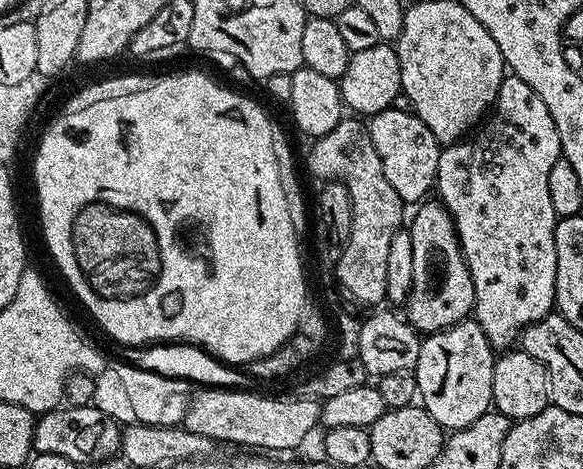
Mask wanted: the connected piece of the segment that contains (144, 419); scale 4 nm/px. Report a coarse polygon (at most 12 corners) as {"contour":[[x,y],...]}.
{"contour":[[131,363],[95,377],[92,404],[121,425],[177,426],[185,379]]}

